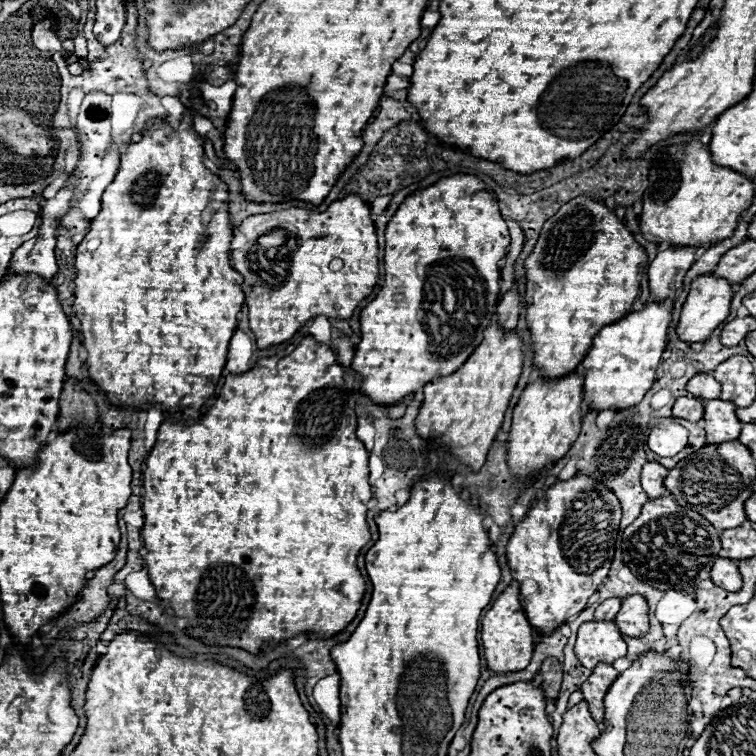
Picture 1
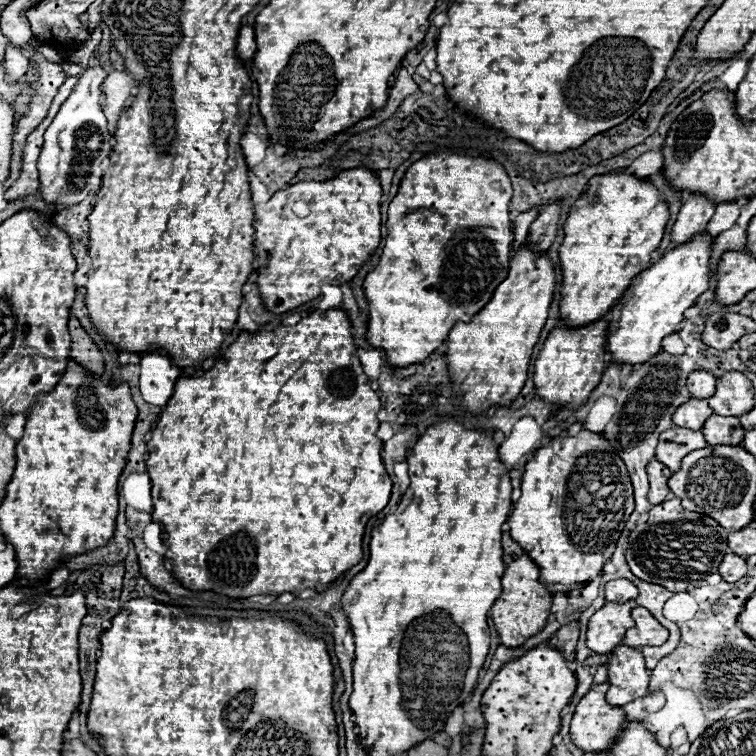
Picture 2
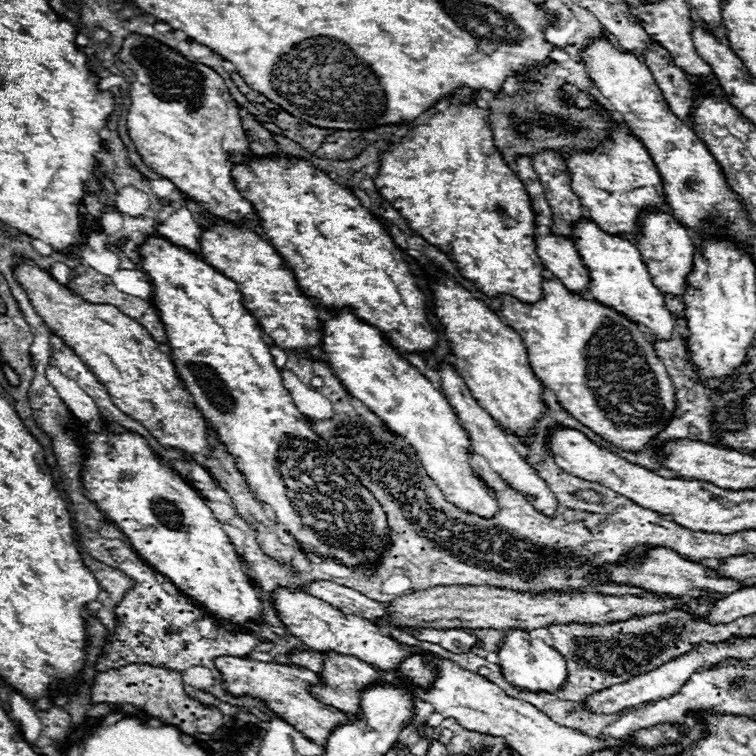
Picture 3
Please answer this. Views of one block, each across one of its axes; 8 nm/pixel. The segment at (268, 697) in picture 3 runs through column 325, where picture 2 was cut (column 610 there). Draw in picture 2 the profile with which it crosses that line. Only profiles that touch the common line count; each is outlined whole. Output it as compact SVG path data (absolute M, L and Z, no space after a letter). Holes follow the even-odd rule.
M608 682L592 686L592 690L576 706L574 718L570 722L572 742L584 752L602 752L606 750L616 734L624 730L626 714L620 706L606 702Z

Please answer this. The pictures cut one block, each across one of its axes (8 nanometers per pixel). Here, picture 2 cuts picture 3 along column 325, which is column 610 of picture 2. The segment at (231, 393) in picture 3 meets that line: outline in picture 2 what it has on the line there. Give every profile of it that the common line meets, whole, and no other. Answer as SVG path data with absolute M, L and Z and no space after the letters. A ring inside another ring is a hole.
M580 428L580 432L576 436L566 436L566 430L562 430L560 436L552 438L546 446L538 448L534 452L534 460L528 460L526 462L526 468L524 468L524 476L522 476L522 496L518 498L518 502L514 504L512 508L512 516L508 518L508 524L510 524L510 534L512 538L526 550L526 554L534 560L534 564L542 570L540 572L540 580L544 584L548 584L548 590L552 594L556 592L564 592L568 594L570 588L574 584L582 584L582 582L590 582L594 580L600 572L602 572L602 566L606 560L610 560L614 548L616 548L616 542L626 526L626 520L630 518L634 510L634 490L632 490L632 482L630 482L630 476L628 476L628 470L626 470L626 464L622 462L622 458L618 456L618 452L614 450L612 442L608 438L604 438L604 434L596 434L596 432L590 432L586 428Z

